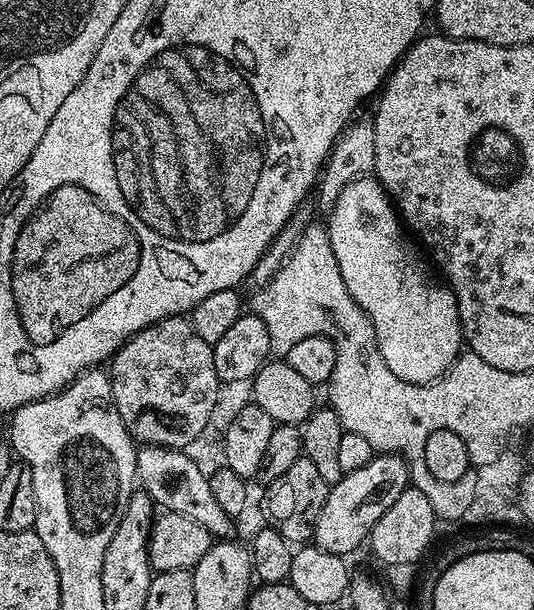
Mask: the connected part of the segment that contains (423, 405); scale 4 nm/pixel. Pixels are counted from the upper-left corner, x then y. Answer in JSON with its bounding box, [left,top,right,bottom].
[256,223,462,461]

